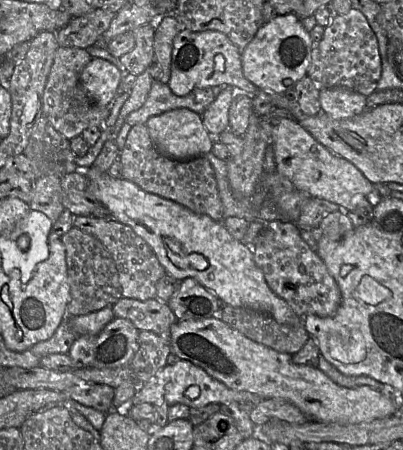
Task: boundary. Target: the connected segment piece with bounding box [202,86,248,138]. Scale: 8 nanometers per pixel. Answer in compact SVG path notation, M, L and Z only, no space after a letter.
M232 86L223 87L202 114L203 124L212 137L229 129L229 108L236 94L248 93Z

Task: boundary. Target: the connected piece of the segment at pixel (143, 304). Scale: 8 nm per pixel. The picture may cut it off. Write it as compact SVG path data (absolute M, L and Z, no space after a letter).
M122 297L112 305L112 310L116 318L130 320L140 331L154 332L167 338L171 326L178 321L168 303L156 298L141 301Z

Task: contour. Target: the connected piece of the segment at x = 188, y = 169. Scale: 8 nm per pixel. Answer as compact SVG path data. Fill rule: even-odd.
M145 125L130 128L124 147L119 149L121 177L138 185L146 192L177 202L195 213L222 222L223 206L213 167L204 156L173 159L161 153L153 143Z

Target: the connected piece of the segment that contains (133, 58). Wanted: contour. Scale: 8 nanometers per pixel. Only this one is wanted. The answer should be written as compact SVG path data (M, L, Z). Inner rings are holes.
M150 23L133 30L135 39L134 49L119 58L120 63L127 72L138 76L154 63L155 32L155 26Z

